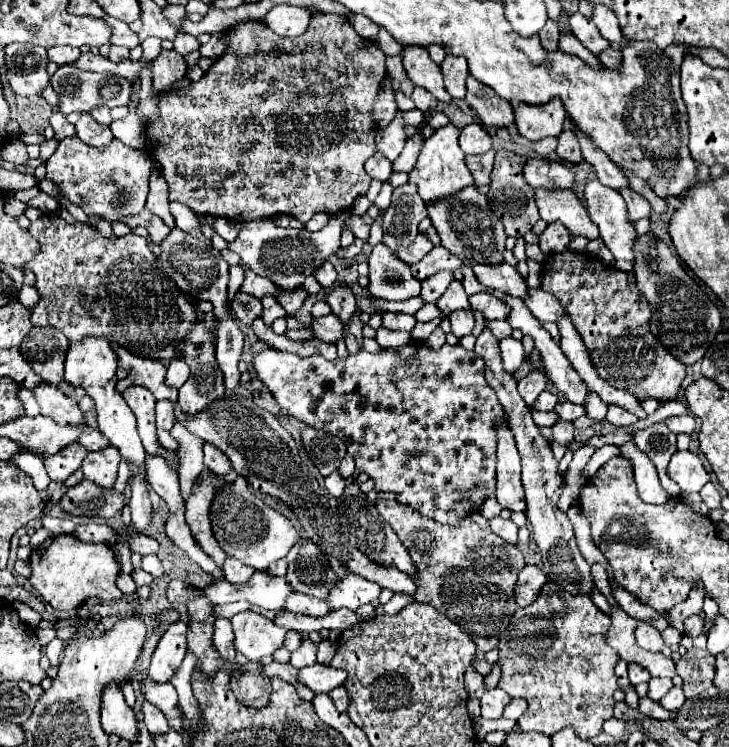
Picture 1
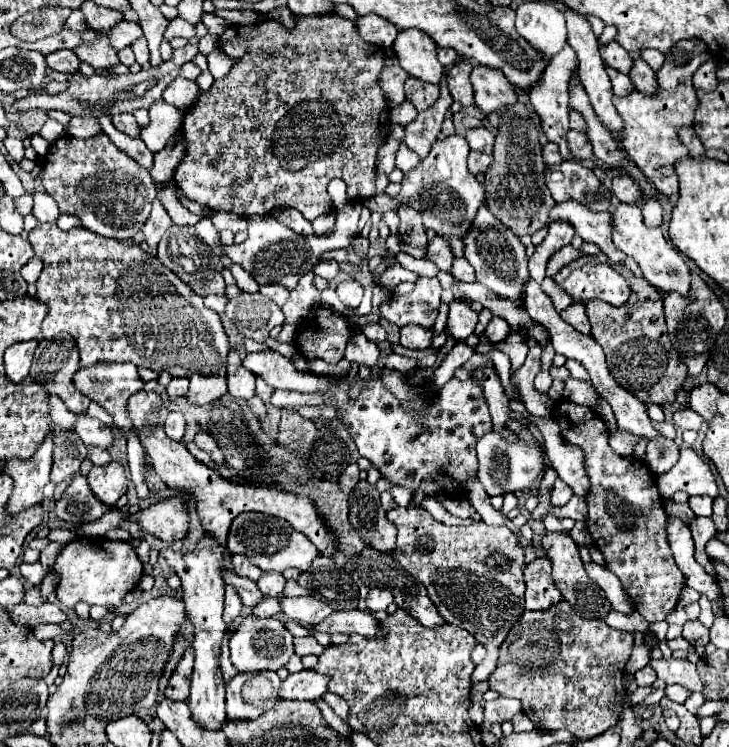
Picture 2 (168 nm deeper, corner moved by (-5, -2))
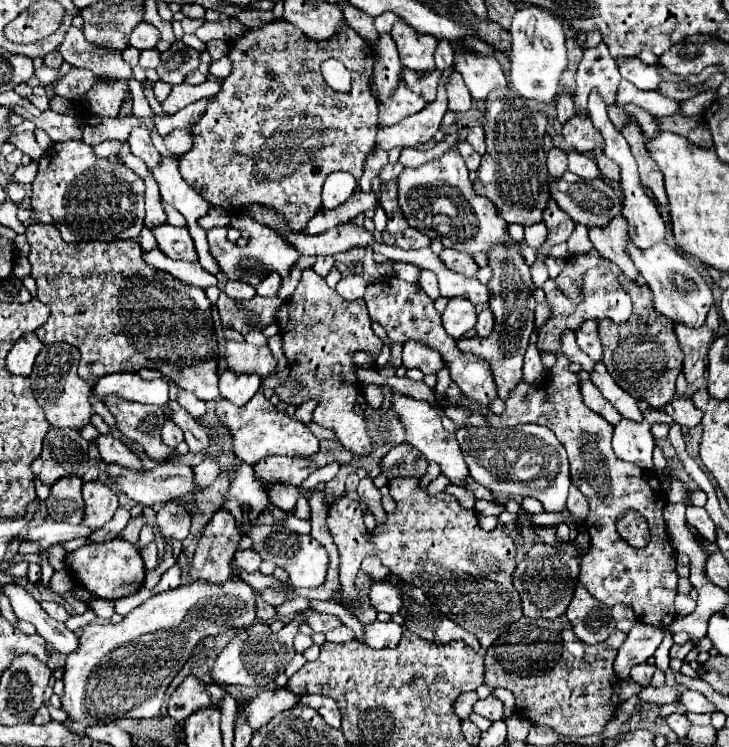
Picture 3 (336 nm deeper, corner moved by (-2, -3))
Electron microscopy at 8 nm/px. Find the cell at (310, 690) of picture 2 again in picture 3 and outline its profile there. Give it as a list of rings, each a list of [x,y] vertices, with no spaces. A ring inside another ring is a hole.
[[[287,688],[259,692],[255,698],[251,698],[249,702],[243,704],[247,724],[251,726],[251,730],[259,730],[259,728],[267,726],[267,722],[271,722],[271,718],[275,718],[283,710],[293,708],[297,698],[299,696],[289,692]]]

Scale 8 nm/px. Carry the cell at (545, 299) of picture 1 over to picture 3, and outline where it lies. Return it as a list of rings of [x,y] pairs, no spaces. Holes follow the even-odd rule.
[[[587,320],[577,332],[577,344],[579,348],[591,356],[595,362],[603,360],[603,348],[601,348],[601,340],[599,340],[599,334],[597,334],[597,322],[595,320]]]

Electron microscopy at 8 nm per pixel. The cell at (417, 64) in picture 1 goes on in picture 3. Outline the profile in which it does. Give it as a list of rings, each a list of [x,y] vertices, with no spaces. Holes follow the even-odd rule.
[[[403,20],[393,24],[391,36],[397,44],[403,66],[417,70],[417,72],[435,70],[433,52],[439,42],[437,38],[431,38],[429,34],[419,34],[417,30],[411,30],[411,26],[407,26],[407,22],[403,22]]]

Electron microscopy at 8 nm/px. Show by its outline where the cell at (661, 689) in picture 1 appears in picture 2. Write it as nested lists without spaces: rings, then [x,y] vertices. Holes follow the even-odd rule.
[[[666,685],[664,693],[666,693],[668,699],[672,699],[672,701],[676,701],[676,703],[684,703],[686,697],[690,695],[690,691],[684,689],[682,685]]]

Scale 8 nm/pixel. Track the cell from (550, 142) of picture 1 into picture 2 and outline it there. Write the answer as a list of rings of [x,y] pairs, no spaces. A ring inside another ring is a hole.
[[[546,143],[546,145],[542,147],[542,157],[544,157],[544,163],[546,163],[546,165],[556,165],[556,163],[562,161],[562,155],[560,155],[556,143]]]

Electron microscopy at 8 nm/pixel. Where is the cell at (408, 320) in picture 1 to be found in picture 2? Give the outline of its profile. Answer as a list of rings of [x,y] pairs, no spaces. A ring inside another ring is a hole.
[[[404,325],[400,329],[400,343],[410,349],[426,349],[432,341],[430,329],[420,329],[420,325]]]

